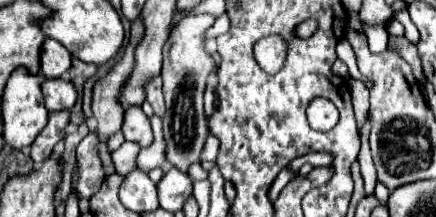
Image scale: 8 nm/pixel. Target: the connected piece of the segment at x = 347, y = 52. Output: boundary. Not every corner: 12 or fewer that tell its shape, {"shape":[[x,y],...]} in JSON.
{"shape":[[346,39],[338,42],[336,54],[352,78],[372,82],[359,73],[353,49]]}

